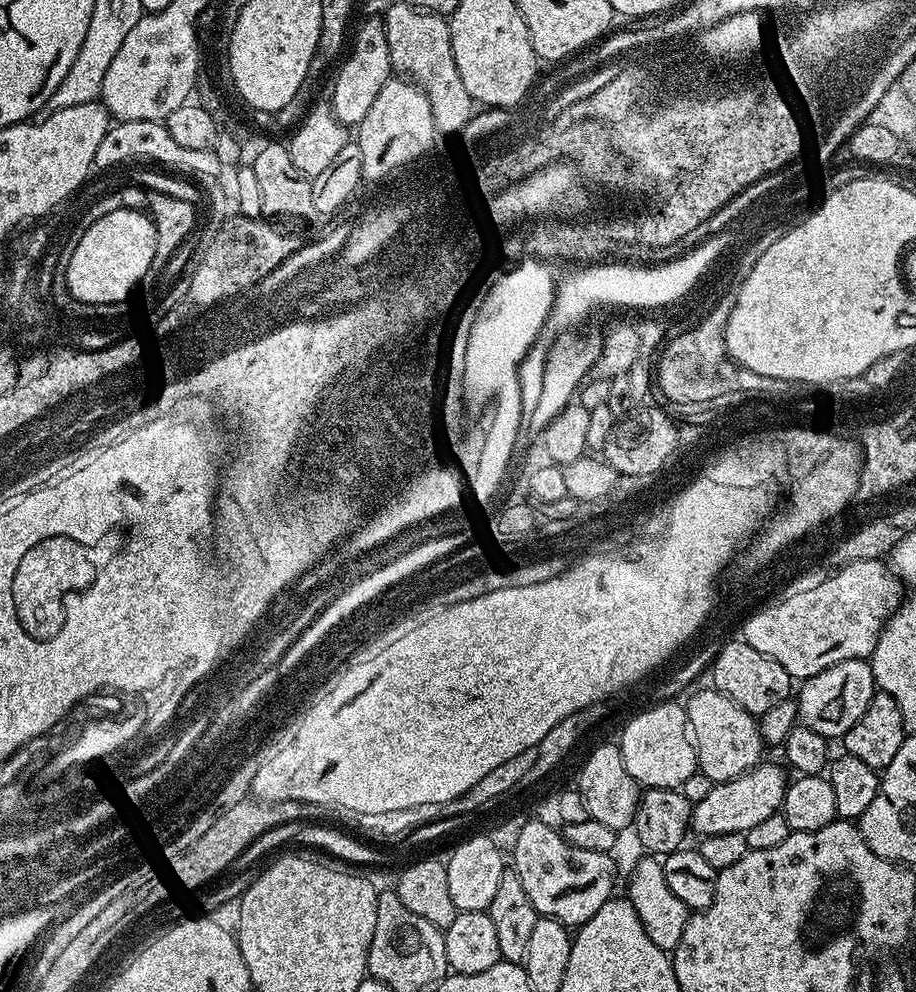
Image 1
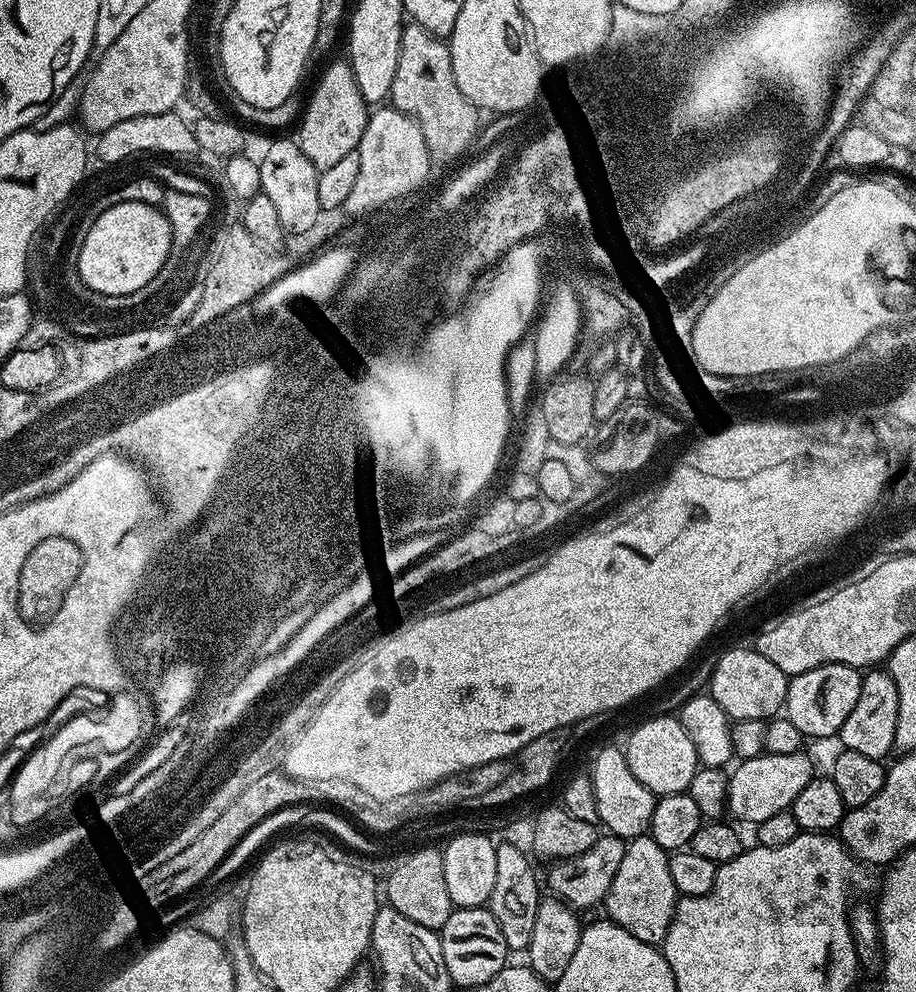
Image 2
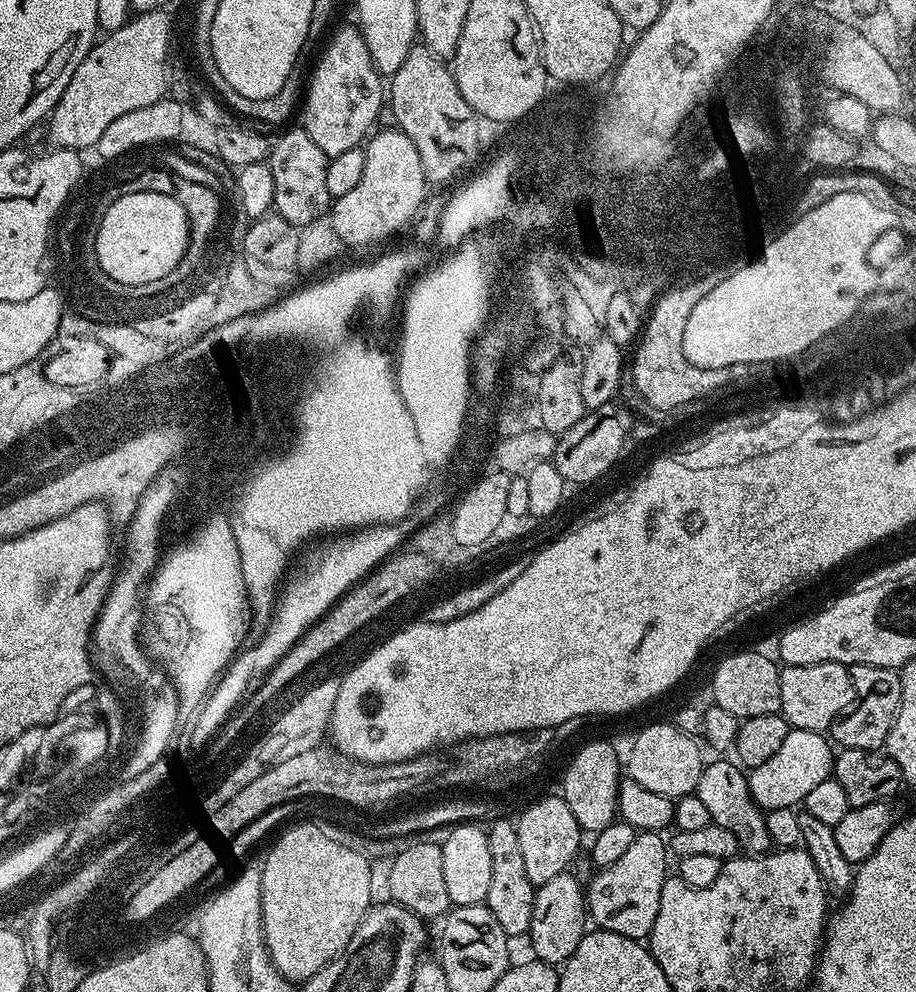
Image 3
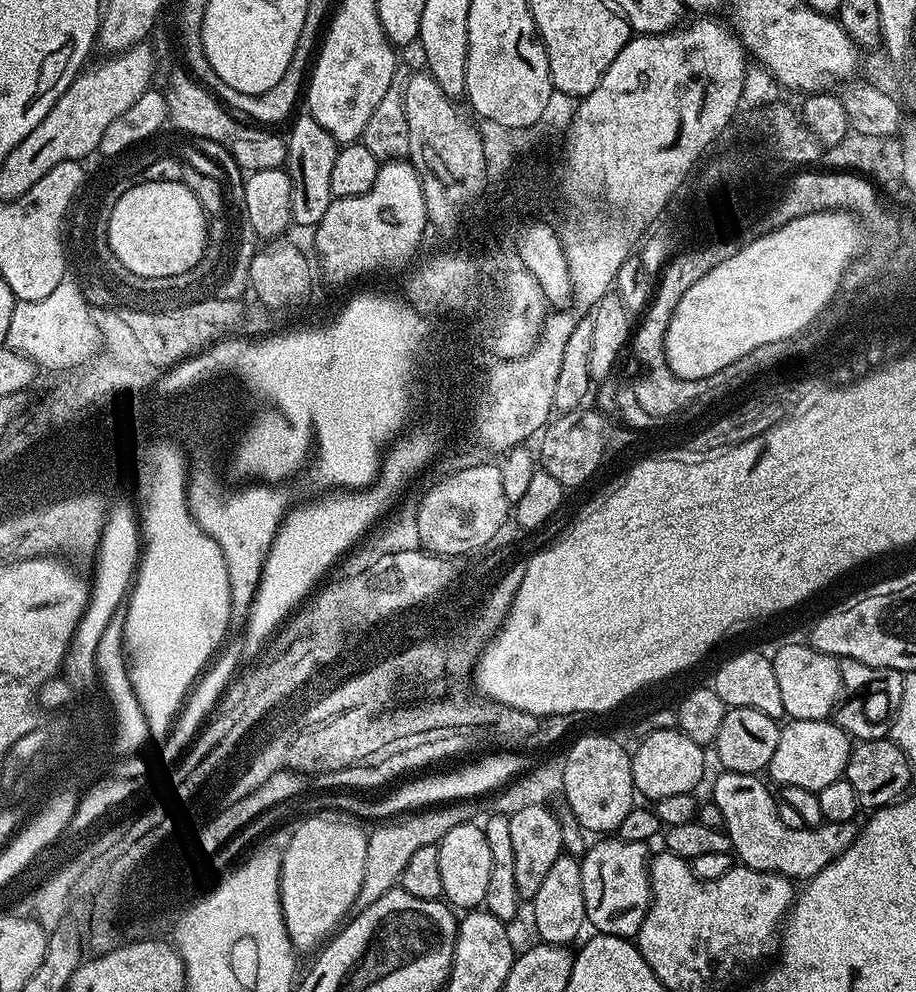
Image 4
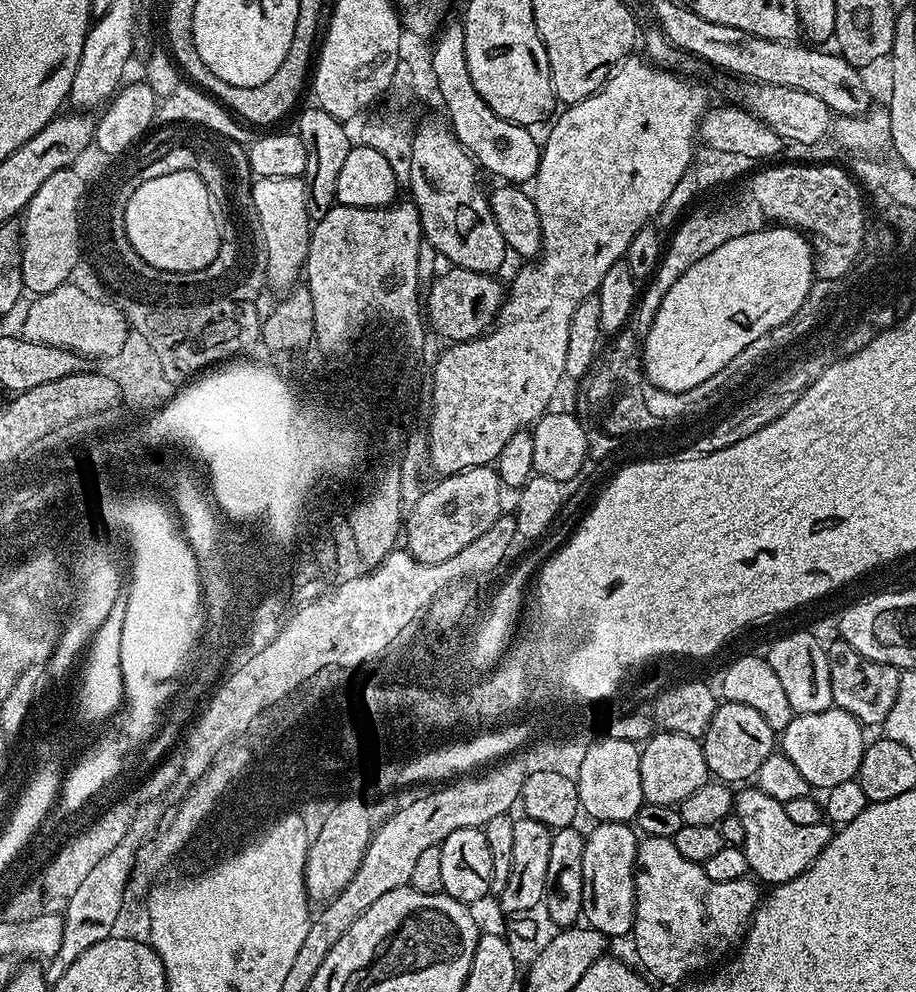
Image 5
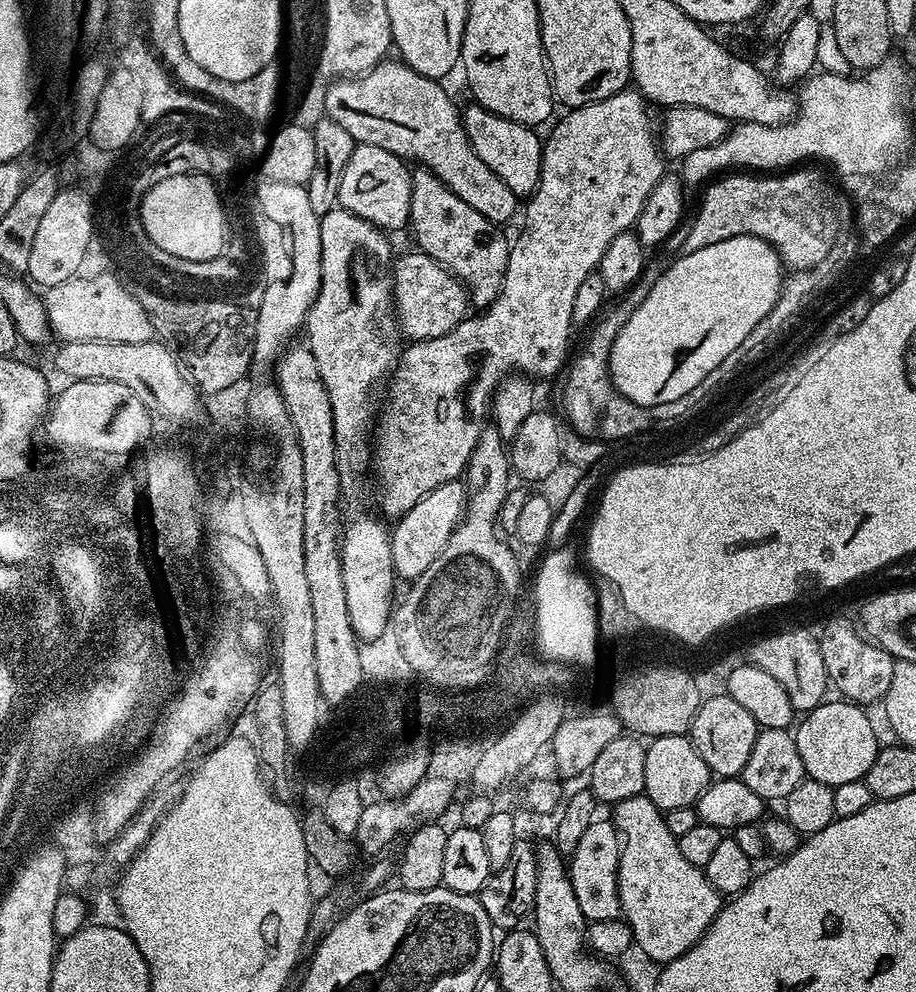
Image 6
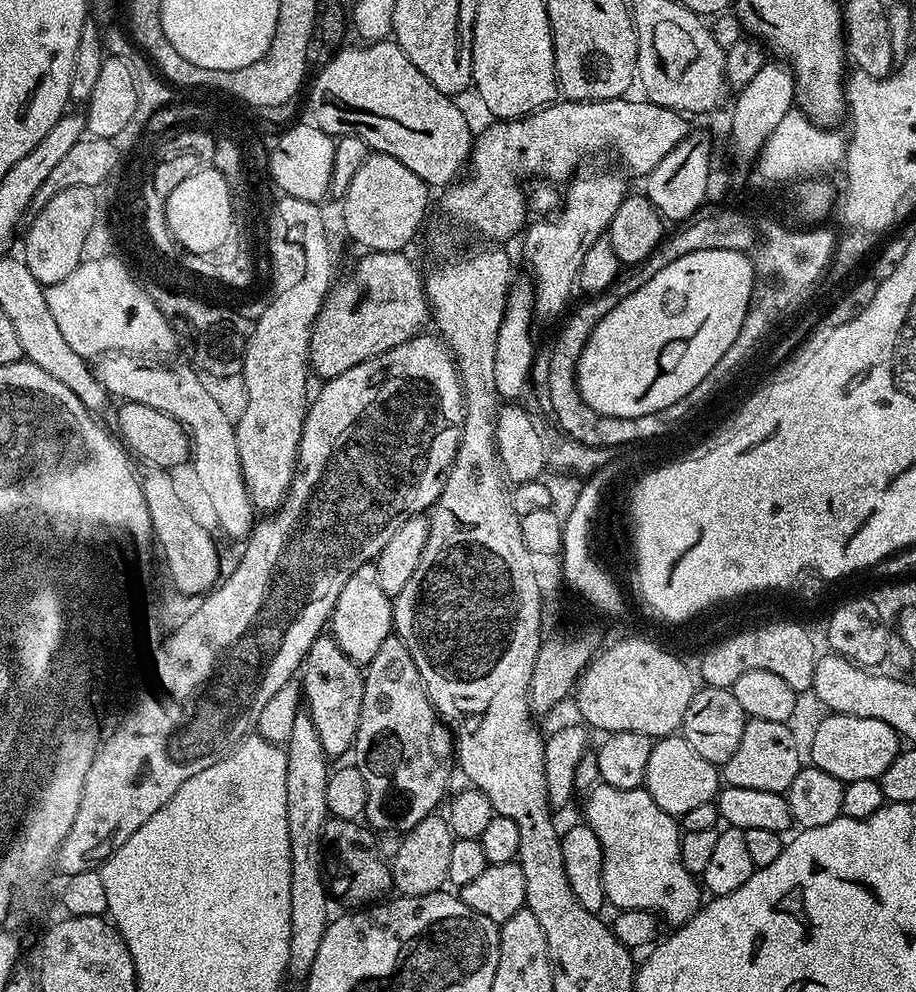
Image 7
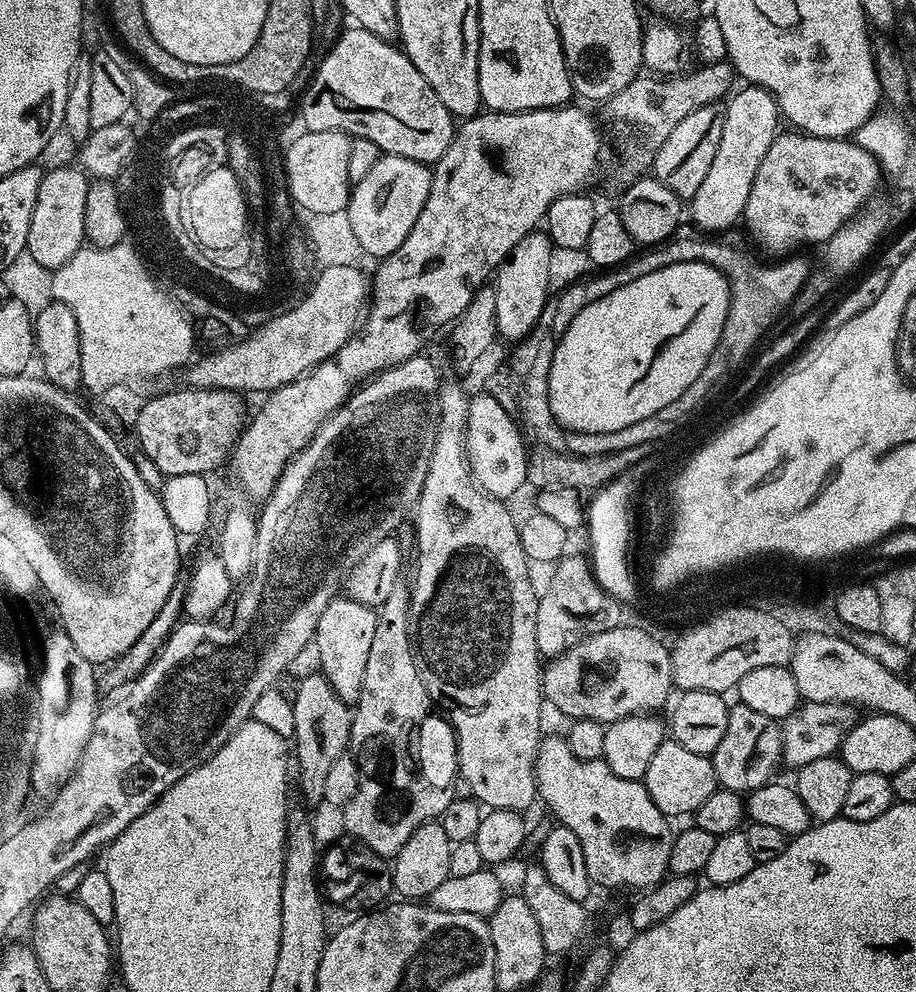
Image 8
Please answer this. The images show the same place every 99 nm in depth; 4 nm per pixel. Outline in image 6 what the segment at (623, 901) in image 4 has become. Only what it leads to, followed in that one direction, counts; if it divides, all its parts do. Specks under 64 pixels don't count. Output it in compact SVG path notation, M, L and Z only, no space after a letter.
M593 818L582 830L582 839L574 846L568 865L568 880L574 886L574 898L589 922L621 919L618 898L618 862L620 861L620 834L611 819Z

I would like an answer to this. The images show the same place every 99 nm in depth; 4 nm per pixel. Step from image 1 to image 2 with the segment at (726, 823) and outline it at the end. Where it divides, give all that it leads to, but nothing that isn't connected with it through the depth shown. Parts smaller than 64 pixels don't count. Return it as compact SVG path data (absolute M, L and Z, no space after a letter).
M807 751L794 754L774 754L768 752L758 758L737 763L736 773L728 779L728 798L726 808L740 820L749 820L752 826L766 822L773 814L791 809L794 798L802 794L807 784L814 778L812 760Z

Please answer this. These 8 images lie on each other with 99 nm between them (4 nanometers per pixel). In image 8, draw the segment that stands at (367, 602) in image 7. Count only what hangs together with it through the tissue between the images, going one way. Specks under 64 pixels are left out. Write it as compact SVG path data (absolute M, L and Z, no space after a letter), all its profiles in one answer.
M332 598L328 610L316 627L315 647L320 647L320 664L323 675L328 677L333 688L348 702L355 701L364 685L366 658L370 658L370 646L378 619L371 607L349 598Z

